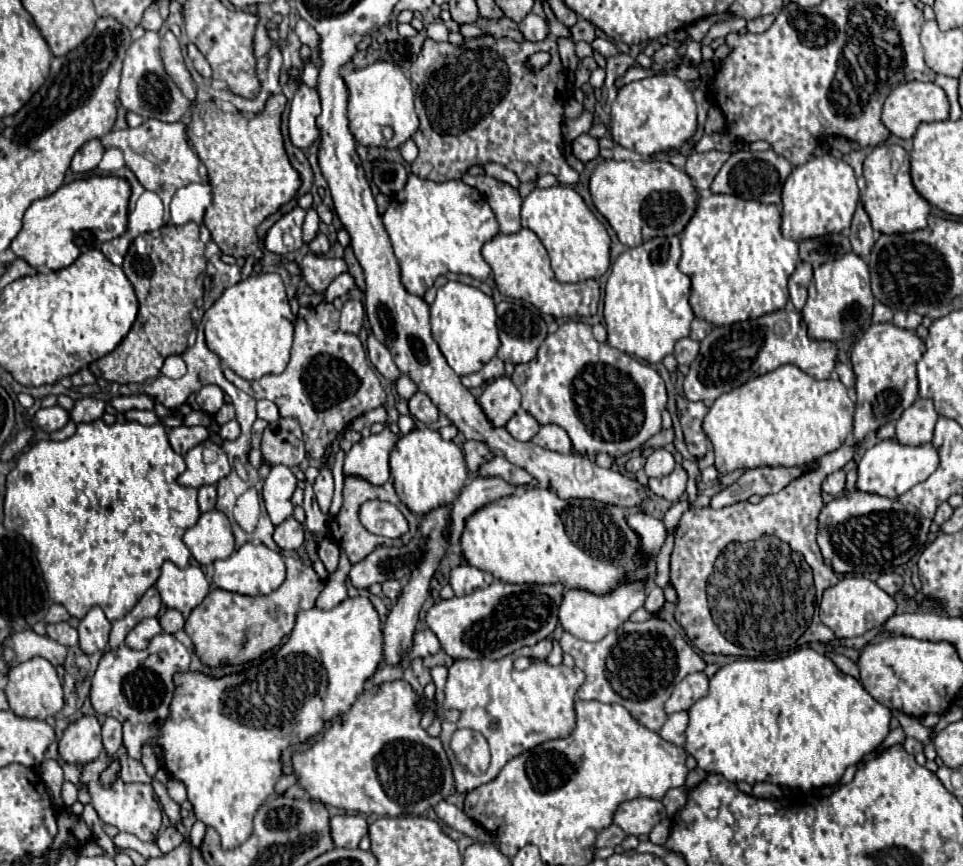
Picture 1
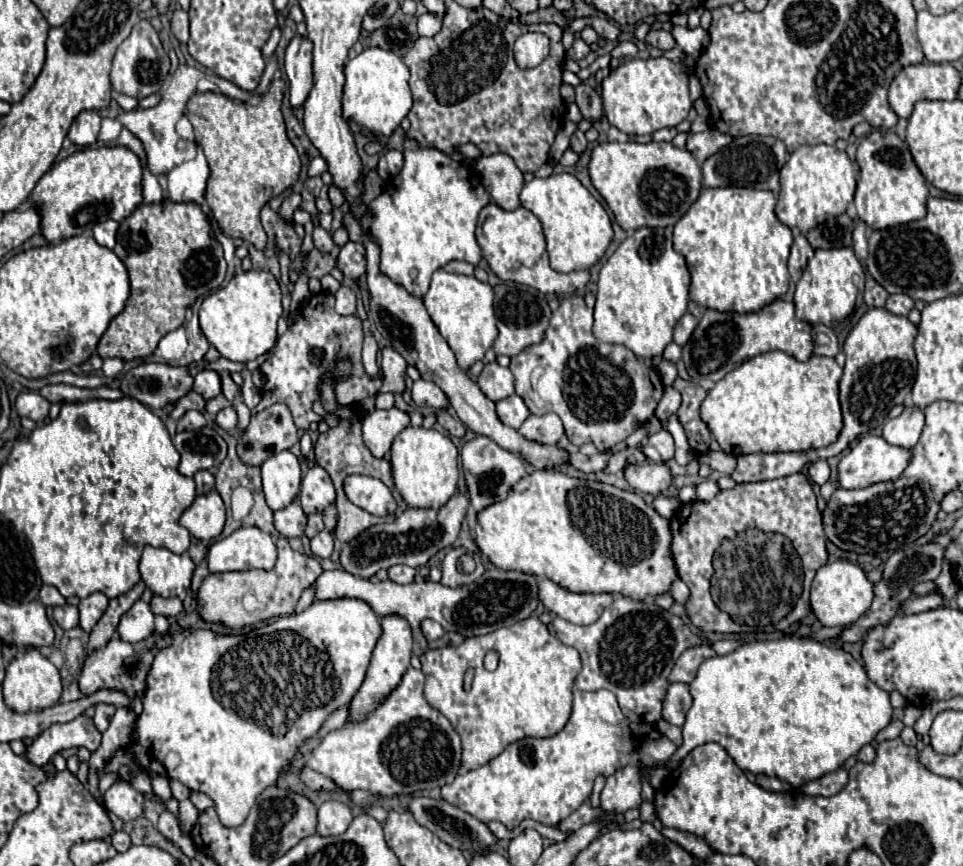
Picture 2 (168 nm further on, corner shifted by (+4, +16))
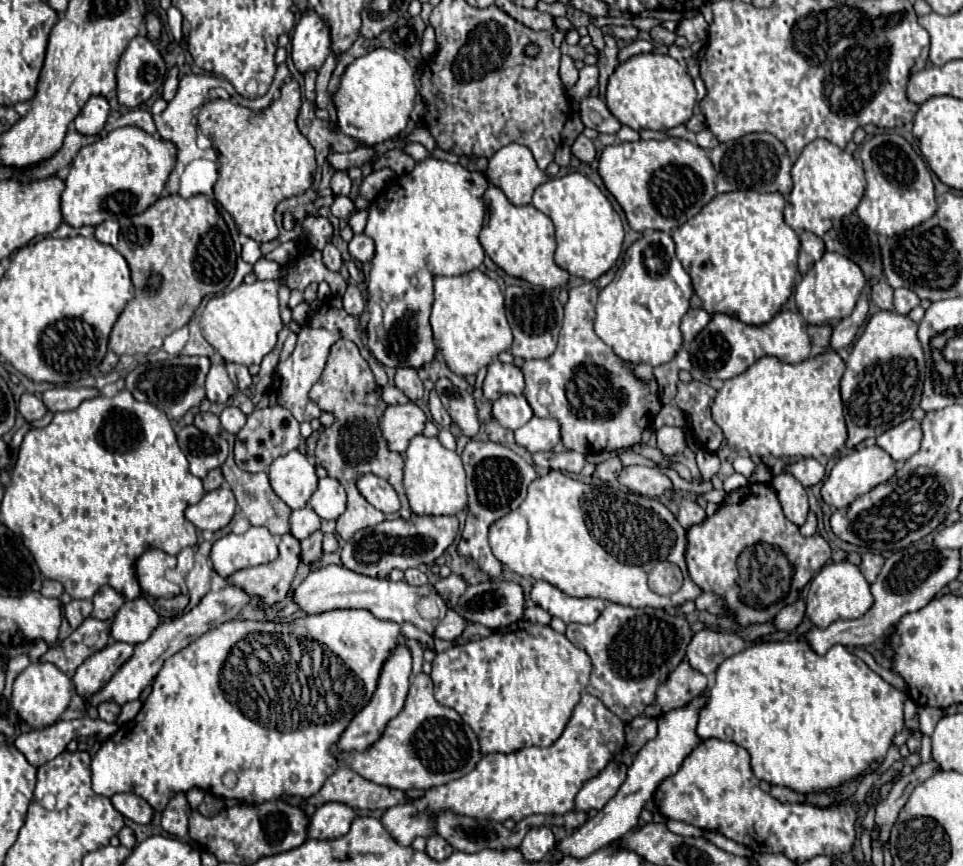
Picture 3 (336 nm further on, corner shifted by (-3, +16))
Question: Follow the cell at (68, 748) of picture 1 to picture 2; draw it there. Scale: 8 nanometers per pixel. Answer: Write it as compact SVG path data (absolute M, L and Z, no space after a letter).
M81 714L71 722L65 724L51 724L35 742L27 748L25 758L37 766L49 762L57 752L69 748L87 748L95 752L101 744L101 732L95 728L93 718Z

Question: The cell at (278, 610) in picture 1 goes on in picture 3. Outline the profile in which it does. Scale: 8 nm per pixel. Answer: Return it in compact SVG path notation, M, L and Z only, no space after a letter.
M284 534L278 546L278 558L274 562L244 568L232 574L230 584L242 586L248 594L258 596L264 604L282 602L290 594L292 578L298 570L300 560L300 542L292 534Z

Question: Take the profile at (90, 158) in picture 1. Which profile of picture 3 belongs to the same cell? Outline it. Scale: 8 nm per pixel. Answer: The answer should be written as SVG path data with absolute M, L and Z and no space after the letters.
M92 96L84 108L80 110L80 114L76 116L74 124L76 124L76 130L86 134L86 136L94 136L98 134L104 124L106 124L106 118L108 118L108 102L104 96Z

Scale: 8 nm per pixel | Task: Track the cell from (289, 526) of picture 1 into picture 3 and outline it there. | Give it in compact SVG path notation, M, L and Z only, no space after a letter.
M304 506L304 508L292 512L292 516L290 516L290 532L298 540L304 540L306 536L316 532L318 528L320 528L320 518L310 506Z

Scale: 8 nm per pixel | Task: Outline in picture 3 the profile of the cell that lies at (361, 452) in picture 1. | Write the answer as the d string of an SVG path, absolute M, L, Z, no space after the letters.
M414 402L402 406L388 406L380 424L382 424L382 434L390 444L390 450L402 454L406 452L408 442L424 432L426 414Z

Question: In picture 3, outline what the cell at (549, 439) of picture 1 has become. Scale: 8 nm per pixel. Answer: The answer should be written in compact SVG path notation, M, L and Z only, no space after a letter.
M534 416L528 424L514 430L516 444L524 446L528 452L552 450L560 442L560 424L554 418Z

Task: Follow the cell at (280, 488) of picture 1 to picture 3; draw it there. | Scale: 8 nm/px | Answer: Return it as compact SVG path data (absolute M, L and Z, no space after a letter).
M292 450L290 454L276 458L268 468L270 484L274 492L292 508L304 508L318 486L314 464L308 462L306 454Z

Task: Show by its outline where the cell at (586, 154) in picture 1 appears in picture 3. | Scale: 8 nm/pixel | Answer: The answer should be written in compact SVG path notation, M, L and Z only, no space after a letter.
M580 134L580 136L576 138L576 142L572 144L572 154L574 154L578 160L590 164L590 162L596 158L596 150L594 150L592 140L588 140L584 134Z

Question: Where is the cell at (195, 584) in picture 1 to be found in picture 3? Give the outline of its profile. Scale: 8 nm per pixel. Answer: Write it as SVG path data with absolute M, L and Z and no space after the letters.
M150 548L136 558L134 568L136 568L136 580L144 594L152 598L174 598L180 594L180 588L166 578L166 570L174 568L174 556Z

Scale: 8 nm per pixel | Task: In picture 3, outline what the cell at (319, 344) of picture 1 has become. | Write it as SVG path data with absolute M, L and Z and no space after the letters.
M336 296L336 298L328 298L328 302L322 304L322 308L316 310L314 318L308 320L308 324L302 326L300 334L298 334L298 342L296 342L296 348L294 348L294 354L290 354L290 358L286 362L280 362L278 368L276 368L276 382L278 382L278 404L288 408L294 418L298 422L310 422L314 418L320 418L320 408L308 398L308 392L310 388L314 386L314 382L318 382L322 370L324 370L324 364L326 364L326 354L330 350L330 346L338 340L338 338L348 338L352 340L358 348L360 348L360 354L364 356L364 360L370 364L370 368L374 370L374 378L376 378L376 384L378 386L386 386L388 384L388 378L386 378L386 372L384 368L370 356L370 352L364 348L364 342L360 338L360 330L358 330L358 320L352 318L350 314L346 314L342 310L342 300Z

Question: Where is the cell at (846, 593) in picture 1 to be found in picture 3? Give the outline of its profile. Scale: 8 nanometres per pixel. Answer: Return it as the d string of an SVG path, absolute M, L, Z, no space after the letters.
M838 562L824 566L810 582L808 594L806 594L806 618L810 622L824 630L836 620L852 620L866 614L866 608L870 608L872 596L870 596L870 584L864 580L862 572L850 564L850 562Z

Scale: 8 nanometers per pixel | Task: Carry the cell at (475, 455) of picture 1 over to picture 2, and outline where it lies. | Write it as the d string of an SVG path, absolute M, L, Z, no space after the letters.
M439 410L437 412L437 418L439 418L439 424L451 434L451 436L457 436L457 438L465 438L465 434L467 434L467 430L465 430L465 426L459 422L459 420L455 420L455 418L451 418L445 410Z

